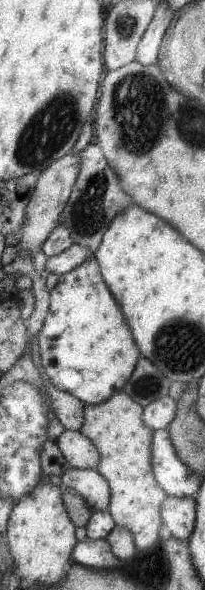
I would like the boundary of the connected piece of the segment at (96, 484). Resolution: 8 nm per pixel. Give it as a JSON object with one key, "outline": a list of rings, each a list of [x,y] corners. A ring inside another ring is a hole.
{"outline":[[[70,468],[62,475],[62,487],[75,489],[89,505],[92,512],[106,510],[111,502],[111,489],[98,470]]]}

